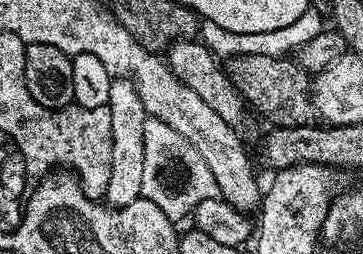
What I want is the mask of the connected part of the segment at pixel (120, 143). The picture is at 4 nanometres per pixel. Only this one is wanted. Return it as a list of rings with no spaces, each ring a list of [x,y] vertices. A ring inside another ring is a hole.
[[[131,79],[112,81],[107,105],[112,111],[112,178],[106,191],[106,200],[112,206],[128,205],[138,199],[142,191],[145,171],[145,123],[149,114],[143,106],[141,95]]]

